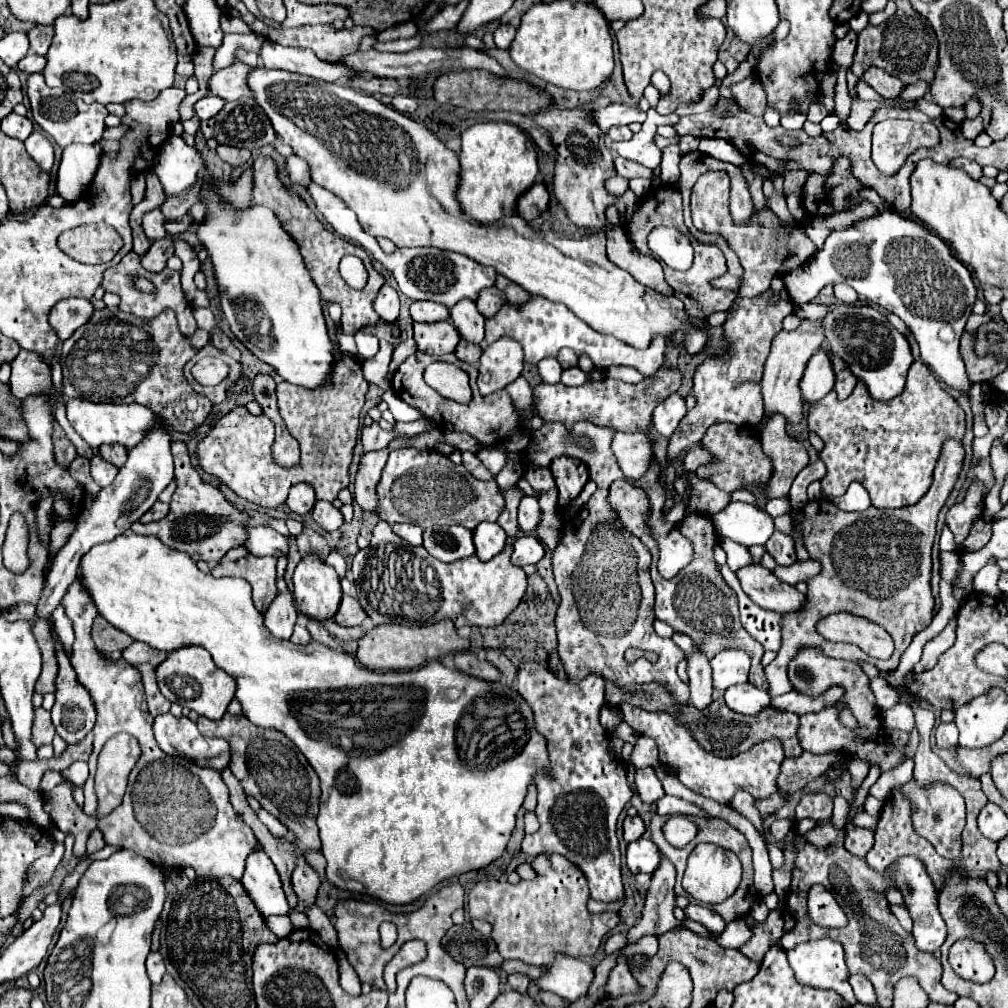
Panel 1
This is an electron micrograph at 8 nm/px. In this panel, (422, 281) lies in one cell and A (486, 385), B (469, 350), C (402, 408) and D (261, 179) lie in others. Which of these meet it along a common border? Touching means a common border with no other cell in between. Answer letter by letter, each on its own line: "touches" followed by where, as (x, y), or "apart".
A: apart
B: apart
C: apart
D: touches (360, 245)

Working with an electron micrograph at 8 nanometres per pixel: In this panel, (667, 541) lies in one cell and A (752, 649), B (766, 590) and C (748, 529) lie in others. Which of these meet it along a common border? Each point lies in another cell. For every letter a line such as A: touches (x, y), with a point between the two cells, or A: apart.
A: touches (691, 559)
B: apart
C: apart

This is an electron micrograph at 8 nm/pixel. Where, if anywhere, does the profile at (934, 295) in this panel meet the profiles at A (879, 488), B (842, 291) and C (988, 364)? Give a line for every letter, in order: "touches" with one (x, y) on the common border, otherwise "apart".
A: touches (929, 368)
B: touches (849, 286)
C: touches (963, 359)

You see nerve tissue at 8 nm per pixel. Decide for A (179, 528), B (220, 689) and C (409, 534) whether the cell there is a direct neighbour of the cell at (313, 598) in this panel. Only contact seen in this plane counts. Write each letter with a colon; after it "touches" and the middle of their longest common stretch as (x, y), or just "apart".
A: apart
B: apart
C: apart

